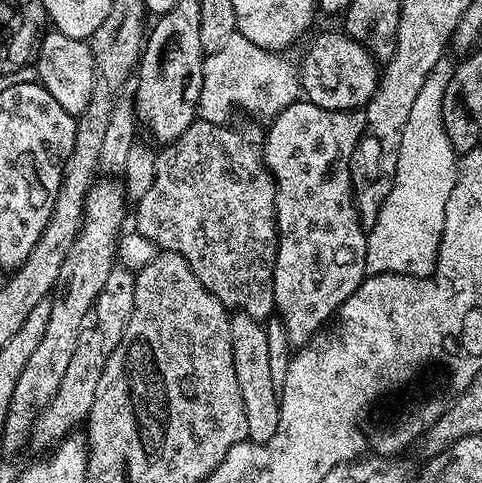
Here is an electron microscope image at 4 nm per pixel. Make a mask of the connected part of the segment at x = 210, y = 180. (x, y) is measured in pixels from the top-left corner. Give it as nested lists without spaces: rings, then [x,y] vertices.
[[[195,120],[187,128],[187,132],[183,132],[183,136],[179,136],[174,142],[168,143],[162,149],[165,151],[160,151],[157,154],[155,180],[151,184],[147,196],[143,196],[143,200],[139,200],[135,204],[135,210],[137,210],[137,226],[135,226],[135,230],[136,233],[147,236],[147,240],[151,240],[157,245],[158,251],[170,250],[179,256],[183,256],[183,260],[187,260],[187,264],[195,272],[195,276],[199,276],[202,284],[221,301],[226,310],[240,312],[258,320],[265,320],[275,310],[273,304],[273,266],[277,263],[277,183],[274,182],[273,175],[270,174],[265,166],[262,151],[258,147],[256,150],[239,131],[232,130],[233,128],[229,124],[216,126],[210,122]]]

